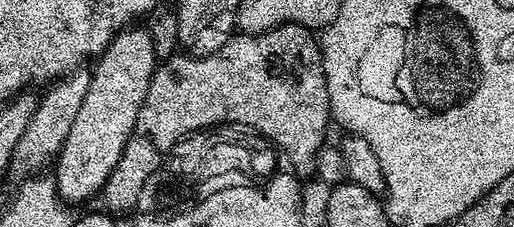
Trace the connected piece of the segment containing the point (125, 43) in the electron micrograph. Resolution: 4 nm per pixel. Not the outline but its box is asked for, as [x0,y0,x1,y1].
[54,28,158,203]

